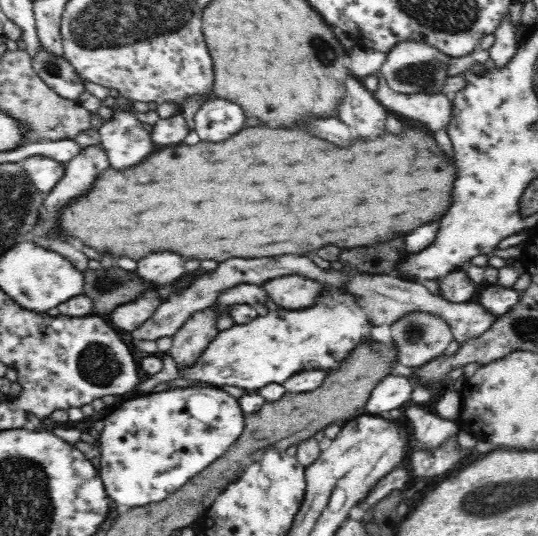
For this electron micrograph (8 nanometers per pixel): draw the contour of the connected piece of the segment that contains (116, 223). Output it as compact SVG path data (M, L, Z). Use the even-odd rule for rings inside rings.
M401 120L403 128L399 134L383 132L381 136L369 138L355 138L349 146L337 146L323 138L311 136L303 130L287 130L287 128L245 128L231 136L229 140L221 142L199 142L197 146L171 146L161 152L151 154L143 164L135 168L127 168L127 172L111 172L107 170L99 184L95 184L91 196L87 200L79 200L71 212L67 212L67 232L71 236L83 238L83 242L91 244L97 250L109 250L111 254L129 254L131 258L141 258L149 250L177 250L183 256L197 256L197 258L215 258L227 260L229 256L241 258L259 258L259 256L279 256L279 254L305 254L325 244L337 244L339 248L345 246L371 246L377 242L387 242L399 234L411 232L419 226L431 224L439 220L453 202L453 182L455 182L455 168L449 158L441 158L439 142L419 124Z

